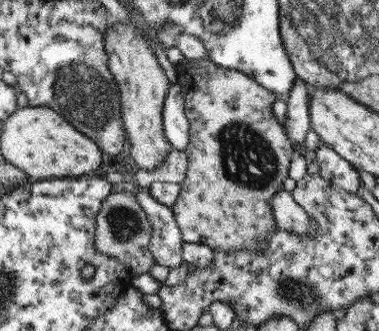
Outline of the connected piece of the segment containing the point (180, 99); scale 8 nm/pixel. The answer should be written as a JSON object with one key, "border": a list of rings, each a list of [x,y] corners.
{"border":[[[171,84],[163,106],[163,129],[172,148],[187,151],[189,120],[185,115],[184,97],[179,84]]]}

